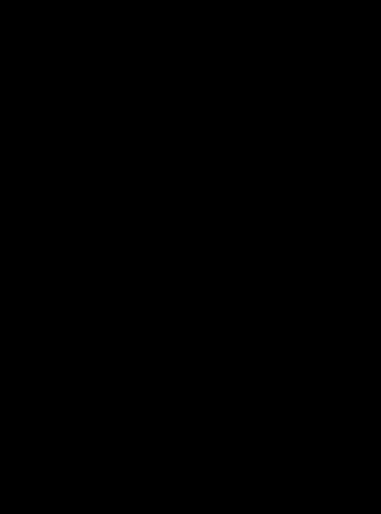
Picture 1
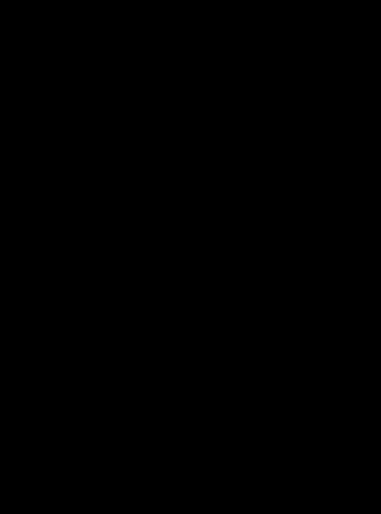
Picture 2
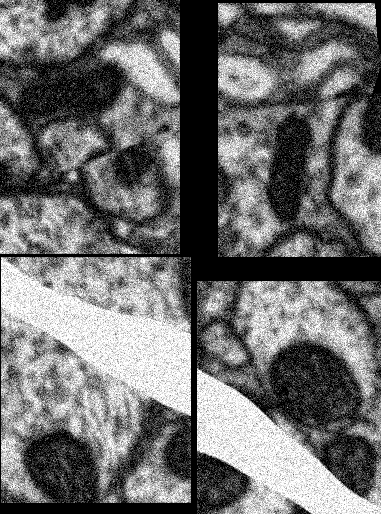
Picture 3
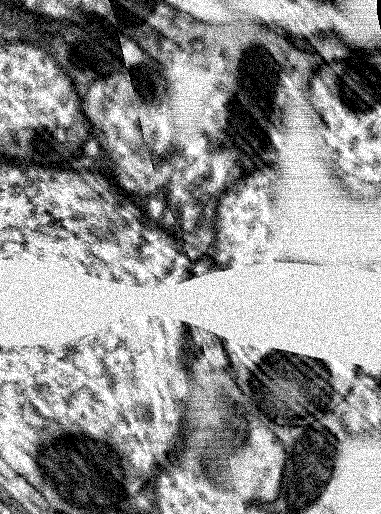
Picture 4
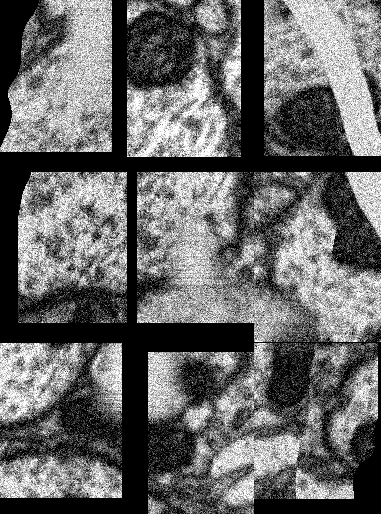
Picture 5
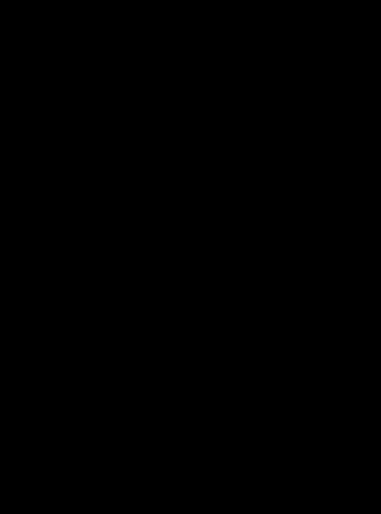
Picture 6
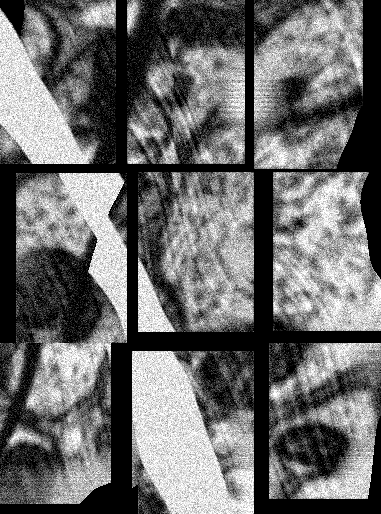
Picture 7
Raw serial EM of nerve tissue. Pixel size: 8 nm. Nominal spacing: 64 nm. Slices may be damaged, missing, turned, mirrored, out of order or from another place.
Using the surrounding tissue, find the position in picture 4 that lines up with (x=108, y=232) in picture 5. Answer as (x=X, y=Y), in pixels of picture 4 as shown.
(x=49, y=219)

